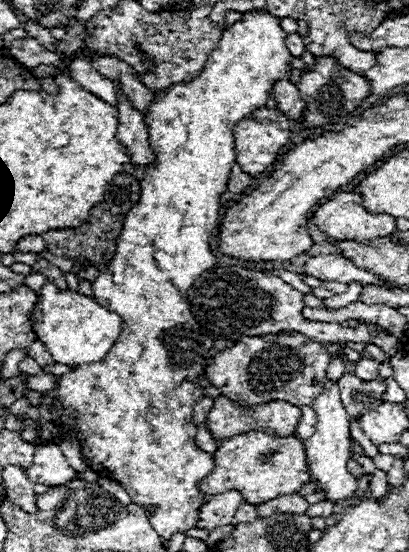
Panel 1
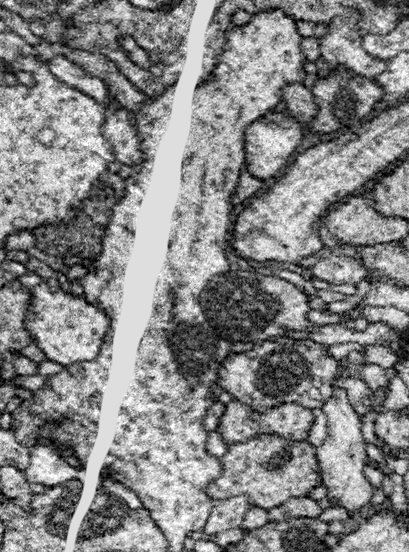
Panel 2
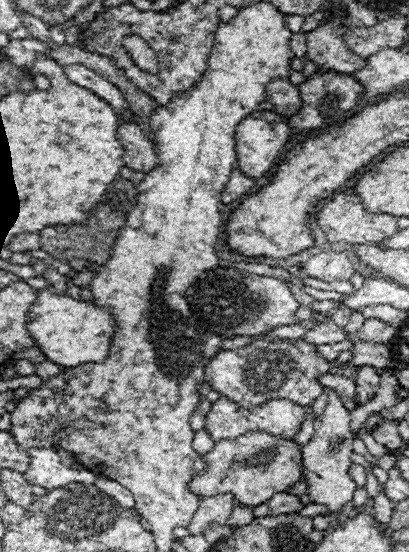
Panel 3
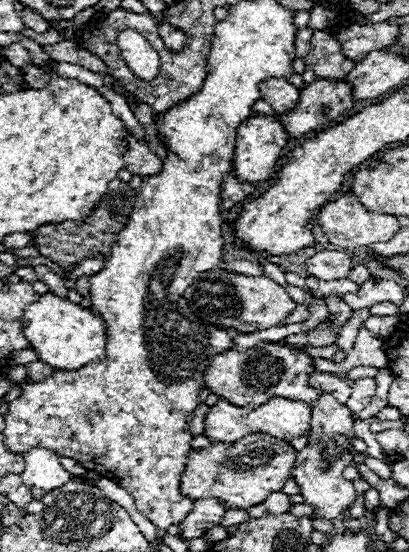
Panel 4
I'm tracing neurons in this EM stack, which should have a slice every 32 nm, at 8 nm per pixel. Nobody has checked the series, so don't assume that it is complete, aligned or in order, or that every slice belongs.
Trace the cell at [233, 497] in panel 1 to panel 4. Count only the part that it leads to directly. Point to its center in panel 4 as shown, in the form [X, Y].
[205, 514]

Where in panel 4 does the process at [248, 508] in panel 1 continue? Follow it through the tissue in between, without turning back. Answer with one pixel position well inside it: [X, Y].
[233, 517]

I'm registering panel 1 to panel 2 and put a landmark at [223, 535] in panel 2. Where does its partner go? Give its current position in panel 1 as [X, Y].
[212, 532]

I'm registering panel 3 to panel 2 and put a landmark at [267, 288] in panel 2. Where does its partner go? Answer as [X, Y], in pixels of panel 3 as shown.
[258, 285]

